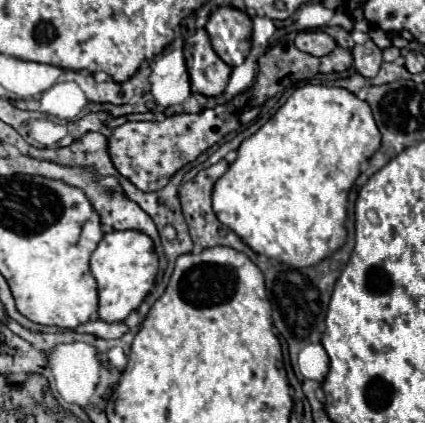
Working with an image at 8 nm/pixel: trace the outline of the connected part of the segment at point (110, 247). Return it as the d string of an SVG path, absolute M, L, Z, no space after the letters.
M137 230L109 232L91 254L91 272L99 288L99 318L105 322L123 322L149 294L157 274L157 254L153 240Z

